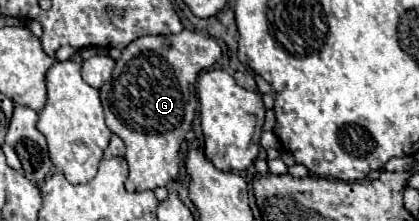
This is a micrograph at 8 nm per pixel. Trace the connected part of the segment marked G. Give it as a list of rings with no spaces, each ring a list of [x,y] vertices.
[[[190,28],[170,36],[142,36],[142,40],[134,40],[134,44],[128,44],[122,50],[120,60],[116,60],[112,78],[100,88],[100,98],[104,104],[106,126],[126,144],[126,162],[130,166],[130,176],[126,180],[128,192],[154,190],[158,186],[166,186],[168,180],[176,180],[180,162],[178,152],[196,114],[198,74],[212,68],[220,56],[220,44],[214,38],[198,34]]]

